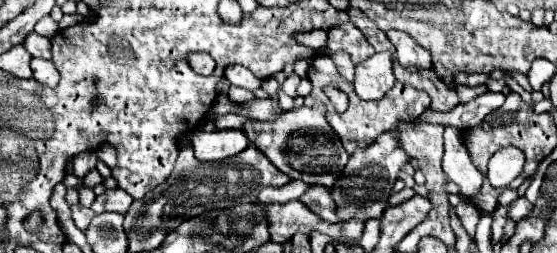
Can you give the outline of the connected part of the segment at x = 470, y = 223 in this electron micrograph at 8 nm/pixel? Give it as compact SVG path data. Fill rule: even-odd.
M462 201L456 206L456 215L460 219L464 229L471 237L474 237L476 228L478 225L478 217L480 217L480 211L470 205L471 203Z

